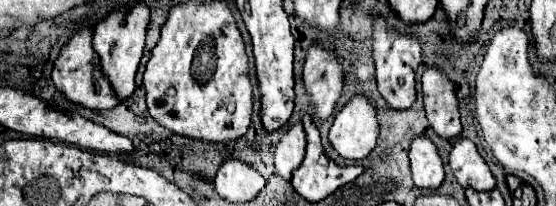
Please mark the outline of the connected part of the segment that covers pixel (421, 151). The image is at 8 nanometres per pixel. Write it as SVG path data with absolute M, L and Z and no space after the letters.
M417 136L413 140L409 150L409 160L411 160L411 174L415 188L435 190L441 186L445 172L437 148L429 138Z

